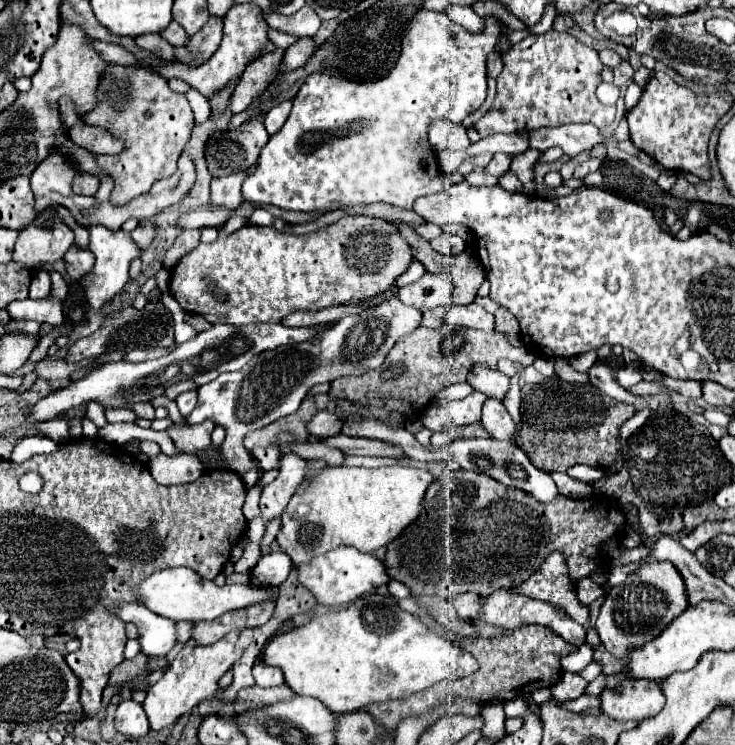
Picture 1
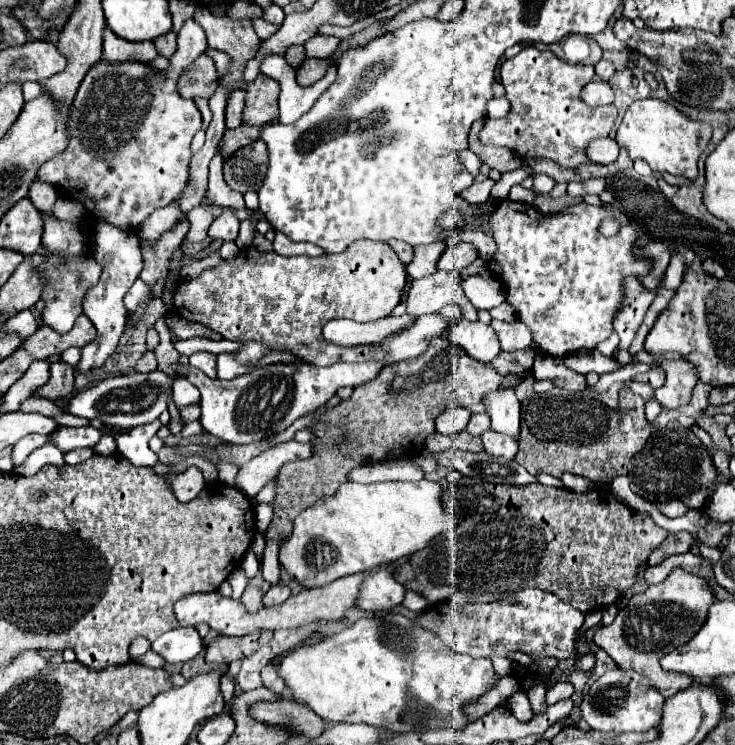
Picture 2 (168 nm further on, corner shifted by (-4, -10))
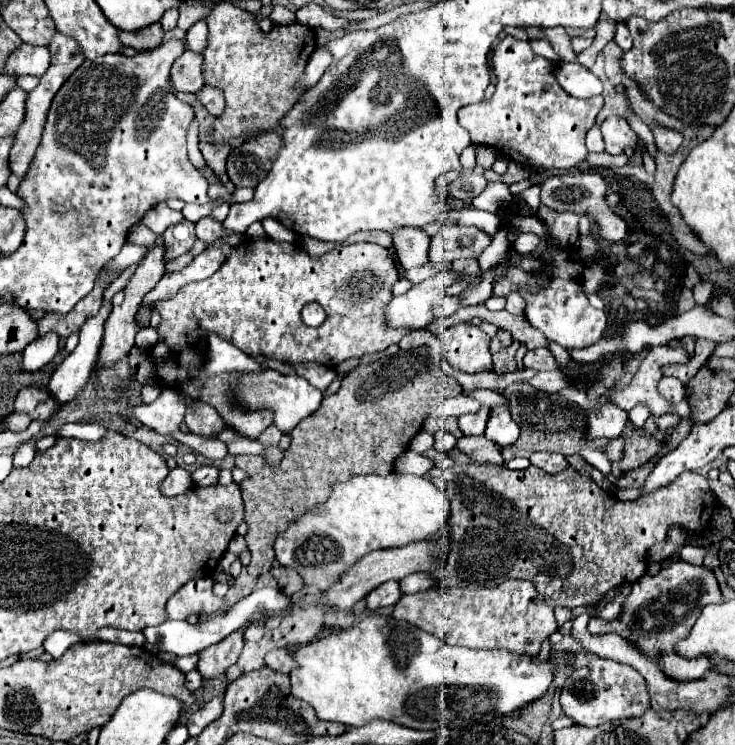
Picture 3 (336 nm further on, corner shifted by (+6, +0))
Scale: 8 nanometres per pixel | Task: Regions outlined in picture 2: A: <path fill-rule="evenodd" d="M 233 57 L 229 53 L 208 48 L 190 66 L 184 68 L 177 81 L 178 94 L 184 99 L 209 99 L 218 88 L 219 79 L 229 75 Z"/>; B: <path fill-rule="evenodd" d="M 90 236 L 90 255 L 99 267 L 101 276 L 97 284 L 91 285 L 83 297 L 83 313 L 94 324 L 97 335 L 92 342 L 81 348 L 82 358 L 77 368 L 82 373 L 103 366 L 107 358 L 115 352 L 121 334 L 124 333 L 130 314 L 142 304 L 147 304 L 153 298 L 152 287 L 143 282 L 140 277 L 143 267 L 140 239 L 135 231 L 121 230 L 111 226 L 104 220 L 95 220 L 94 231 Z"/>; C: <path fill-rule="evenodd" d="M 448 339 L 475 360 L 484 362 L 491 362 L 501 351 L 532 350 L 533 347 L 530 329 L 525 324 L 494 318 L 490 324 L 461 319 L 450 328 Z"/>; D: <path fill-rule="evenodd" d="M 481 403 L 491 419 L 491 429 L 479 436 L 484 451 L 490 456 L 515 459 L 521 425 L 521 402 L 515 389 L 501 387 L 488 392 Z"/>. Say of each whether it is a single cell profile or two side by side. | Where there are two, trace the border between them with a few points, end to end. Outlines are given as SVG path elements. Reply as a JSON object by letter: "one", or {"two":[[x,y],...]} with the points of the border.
{"A":{"two":[[207,51],[214,64],[220,77]]},"B":{"two":[[138,277],[122,298],[123,305],[130,313]]},"C":{"two":[[490,324],[497,335],[501,350]]},"D":{"two":[[490,429],[502,431],[516,439]]}}

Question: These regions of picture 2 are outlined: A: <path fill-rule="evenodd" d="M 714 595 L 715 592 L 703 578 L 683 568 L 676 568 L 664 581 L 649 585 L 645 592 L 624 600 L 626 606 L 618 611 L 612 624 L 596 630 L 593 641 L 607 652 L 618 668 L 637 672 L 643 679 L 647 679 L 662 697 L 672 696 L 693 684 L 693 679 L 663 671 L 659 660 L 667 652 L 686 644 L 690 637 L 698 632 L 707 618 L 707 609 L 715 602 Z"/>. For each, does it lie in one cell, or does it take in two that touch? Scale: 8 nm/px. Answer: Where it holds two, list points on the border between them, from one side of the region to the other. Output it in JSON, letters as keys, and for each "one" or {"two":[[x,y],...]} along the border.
{"A":"one"}

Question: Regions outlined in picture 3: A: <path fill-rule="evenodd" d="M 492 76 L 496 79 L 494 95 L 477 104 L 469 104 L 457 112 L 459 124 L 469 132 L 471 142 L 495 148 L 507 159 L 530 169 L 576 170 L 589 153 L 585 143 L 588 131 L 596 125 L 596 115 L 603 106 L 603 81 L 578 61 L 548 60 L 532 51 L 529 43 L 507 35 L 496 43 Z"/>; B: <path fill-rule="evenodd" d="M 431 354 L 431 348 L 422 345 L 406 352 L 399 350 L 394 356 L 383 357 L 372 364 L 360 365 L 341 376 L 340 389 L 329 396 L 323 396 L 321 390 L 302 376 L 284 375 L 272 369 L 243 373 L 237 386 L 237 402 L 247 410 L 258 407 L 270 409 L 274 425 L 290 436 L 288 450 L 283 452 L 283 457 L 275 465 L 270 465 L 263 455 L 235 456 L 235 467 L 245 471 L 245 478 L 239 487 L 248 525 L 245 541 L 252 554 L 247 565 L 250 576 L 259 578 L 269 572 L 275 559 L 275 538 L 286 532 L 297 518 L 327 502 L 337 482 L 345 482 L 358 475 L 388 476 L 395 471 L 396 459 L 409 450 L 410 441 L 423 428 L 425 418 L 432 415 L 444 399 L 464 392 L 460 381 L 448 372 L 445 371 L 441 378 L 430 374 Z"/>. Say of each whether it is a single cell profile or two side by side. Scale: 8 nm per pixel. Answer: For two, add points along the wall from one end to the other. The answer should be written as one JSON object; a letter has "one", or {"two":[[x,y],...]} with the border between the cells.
{"A":{"two":[[554,61],[552,65],[553,73],[557,83],[565,91],[579,98],[600,95]]},"B":{"two":[[323,396],[319,406],[310,415],[286,432]]}}

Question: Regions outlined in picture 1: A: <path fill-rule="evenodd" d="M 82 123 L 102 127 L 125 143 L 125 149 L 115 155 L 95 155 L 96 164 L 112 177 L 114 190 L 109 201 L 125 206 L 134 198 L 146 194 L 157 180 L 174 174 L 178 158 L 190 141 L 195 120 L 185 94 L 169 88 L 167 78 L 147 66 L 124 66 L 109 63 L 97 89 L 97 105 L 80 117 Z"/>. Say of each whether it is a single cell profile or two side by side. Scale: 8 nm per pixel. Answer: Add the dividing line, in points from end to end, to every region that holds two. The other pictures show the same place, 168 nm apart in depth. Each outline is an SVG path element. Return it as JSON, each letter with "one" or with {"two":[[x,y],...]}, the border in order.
{"A":"one"}

